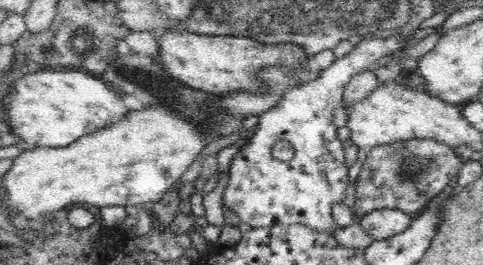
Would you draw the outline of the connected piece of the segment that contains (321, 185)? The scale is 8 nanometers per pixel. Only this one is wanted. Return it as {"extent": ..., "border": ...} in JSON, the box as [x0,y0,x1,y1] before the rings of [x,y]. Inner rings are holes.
{"extent":[222,33,413,233],"border":[[[391,33],[383,38],[361,41],[350,47],[347,53],[337,57],[328,68],[321,69],[312,81],[286,92],[274,107],[267,109],[258,117],[258,129],[231,162],[229,181],[222,200],[227,209],[233,210],[235,212],[233,214],[239,216],[244,228],[302,224],[321,232],[329,231],[329,233],[333,233],[338,228],[331,215],[331,206],[335,202],[342,202],[345,198],[350,180],[347,176],[349,168],[345,164],[345,148],[343,142],[337,137],[338,127],[333,123],[333,112],[342,104],[345,87],[351,82],[353,76],[372,68],[384,56],[402,50],[411,38],[413,36],[403,39],[401,34],[395,36]],[[279,140],[287,140],[295,149],[291,160],[278,160],[271,153],[273,146]]]}

